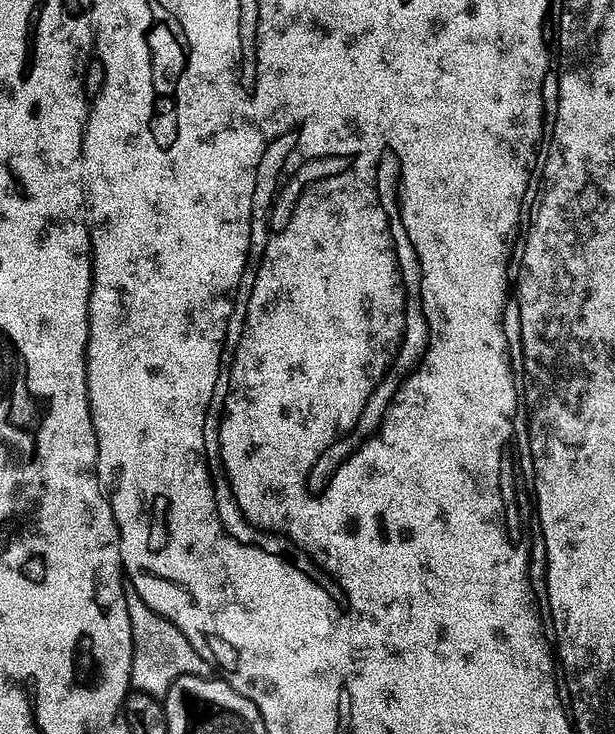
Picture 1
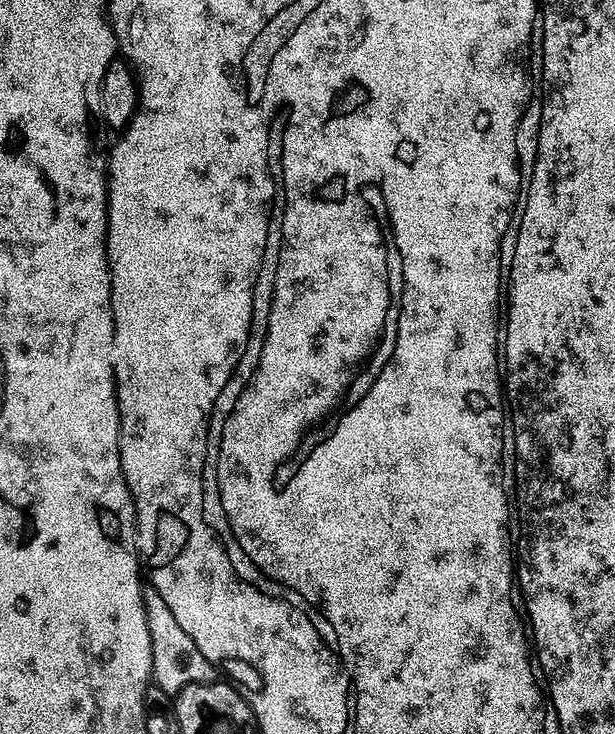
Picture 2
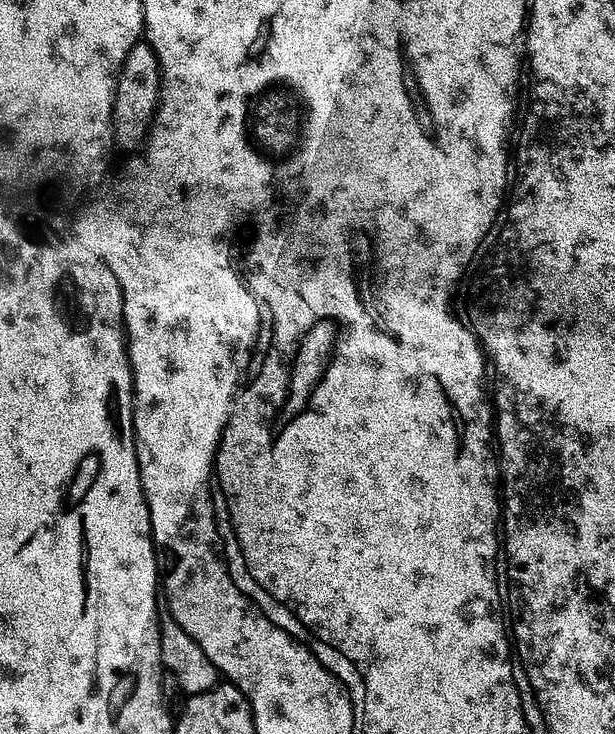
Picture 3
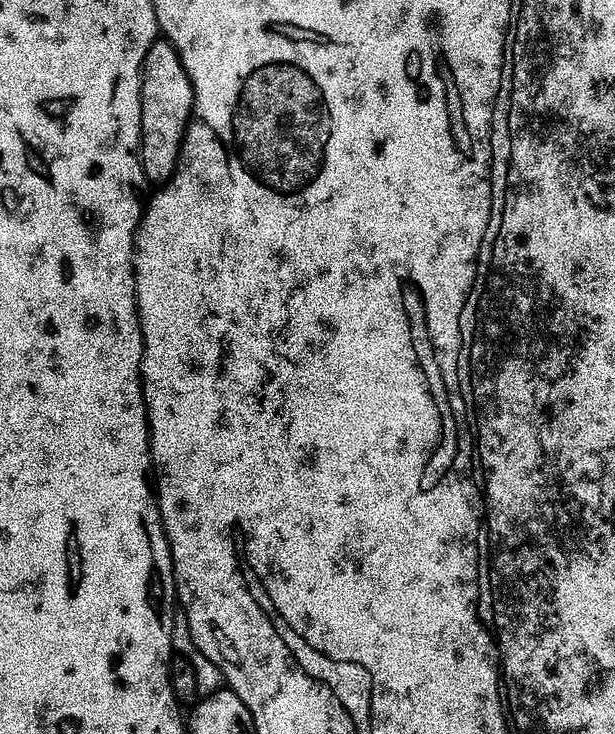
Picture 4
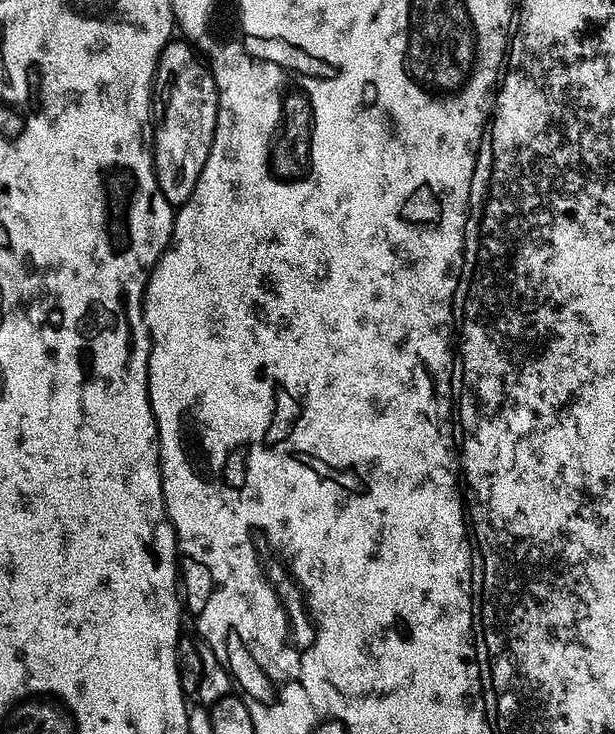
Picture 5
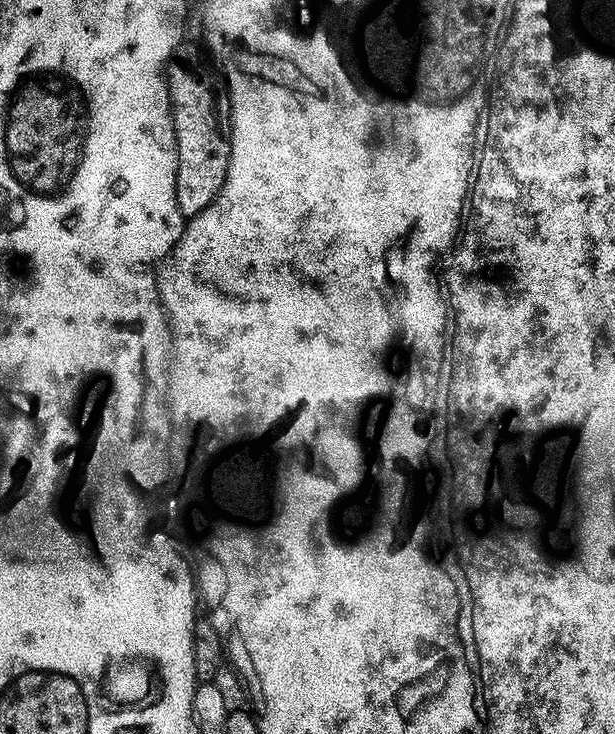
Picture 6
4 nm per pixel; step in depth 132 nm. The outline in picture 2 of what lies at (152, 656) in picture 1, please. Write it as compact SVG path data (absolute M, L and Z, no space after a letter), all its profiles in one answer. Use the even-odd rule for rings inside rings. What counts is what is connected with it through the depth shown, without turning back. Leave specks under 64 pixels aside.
M147 587L144 591L144 605L147 608L147 620L150 628L152 649L154 650L154 666L152 667L153 681L157 689L169 698L180 694L182 689L190 685L215 683L219 679L217 665L210 662L190 634L186 634L182 626L175 621L174 614L166 606L158 590Z

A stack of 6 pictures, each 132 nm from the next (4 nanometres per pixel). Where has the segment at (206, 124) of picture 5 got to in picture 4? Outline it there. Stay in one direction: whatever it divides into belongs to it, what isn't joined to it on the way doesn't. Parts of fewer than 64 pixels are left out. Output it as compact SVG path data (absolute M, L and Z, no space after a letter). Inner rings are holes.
M157 39L146 54L144 71L140 74L140 97L140 158L144 178L149 185L163 186L176 175L180 152L184 149L184 136L188 133L188 126L192 123L196 111L196 91L186 74L186 66L182 66L182 58L166 39Z

